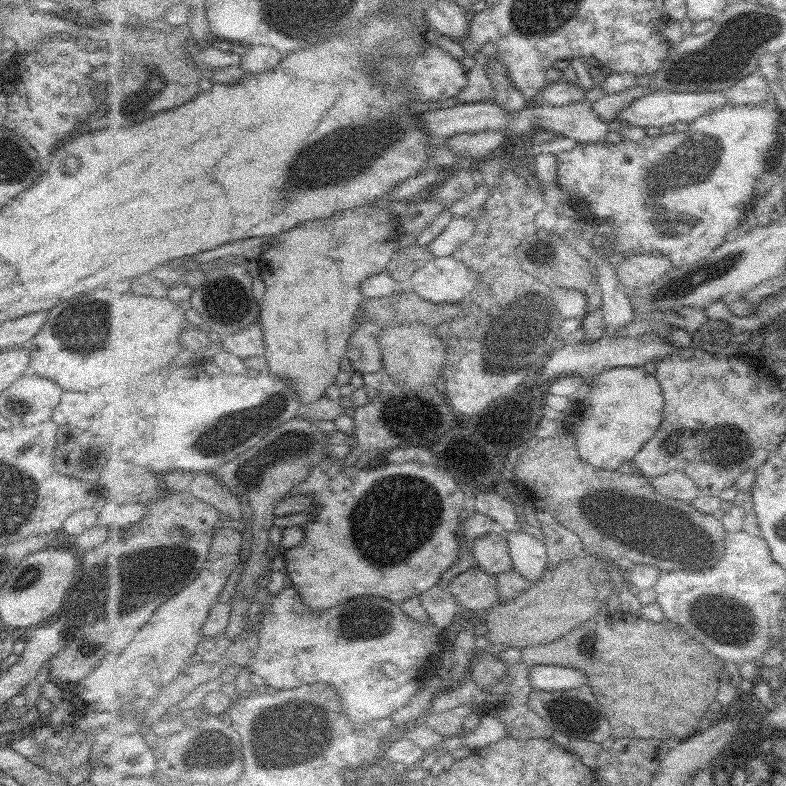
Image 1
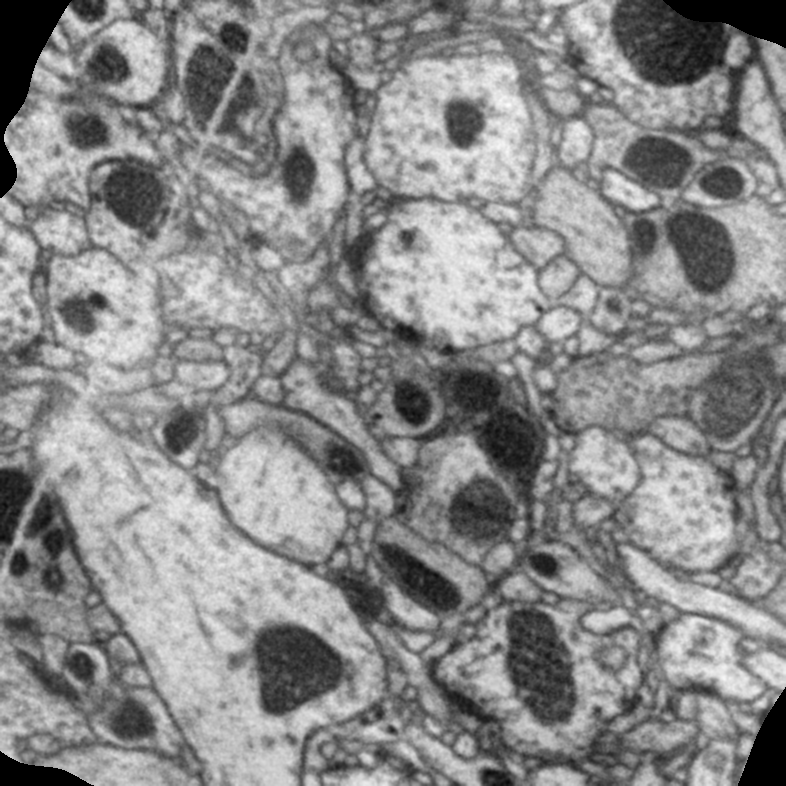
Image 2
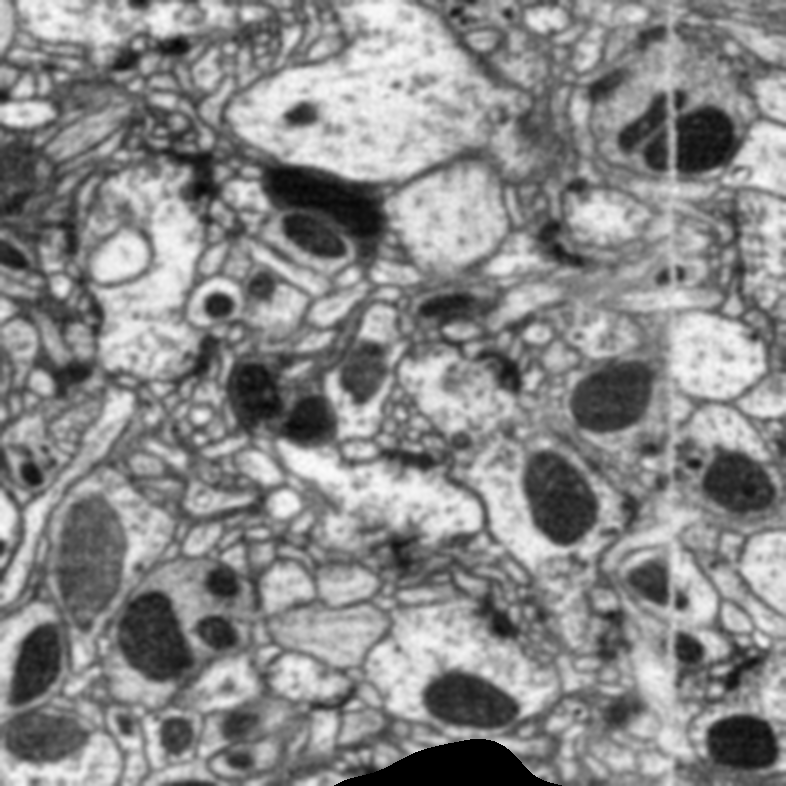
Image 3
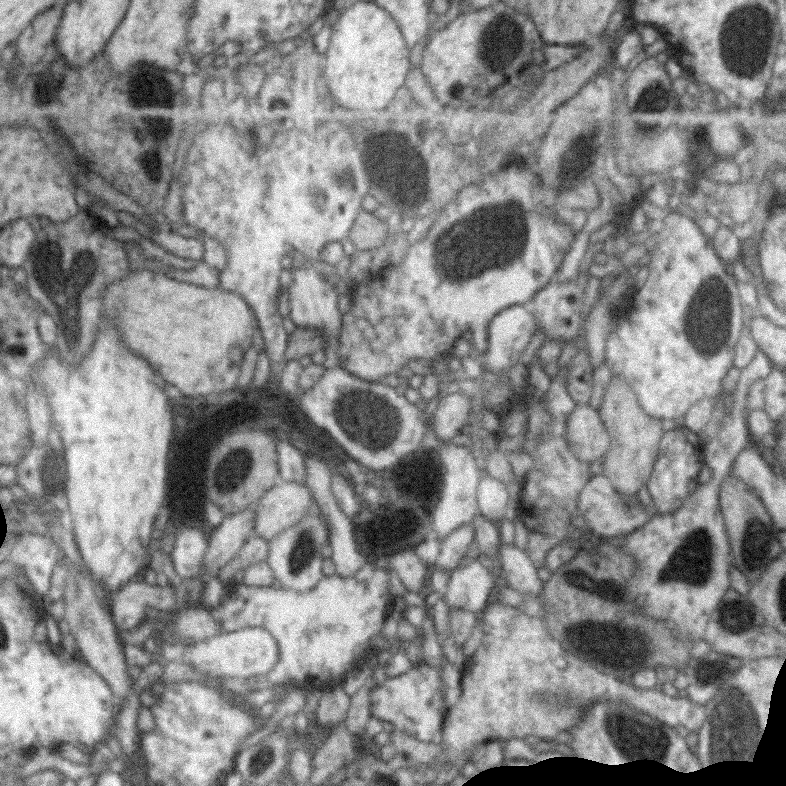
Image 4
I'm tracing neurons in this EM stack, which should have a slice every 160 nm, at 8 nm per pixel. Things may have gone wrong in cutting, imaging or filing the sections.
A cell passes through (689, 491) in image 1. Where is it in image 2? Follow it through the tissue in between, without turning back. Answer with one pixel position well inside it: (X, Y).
(684, 434)

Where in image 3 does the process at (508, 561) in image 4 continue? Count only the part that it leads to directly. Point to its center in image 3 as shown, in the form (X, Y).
(202, 537)

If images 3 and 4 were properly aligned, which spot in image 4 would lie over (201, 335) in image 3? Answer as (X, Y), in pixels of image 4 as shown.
(333, 584)

